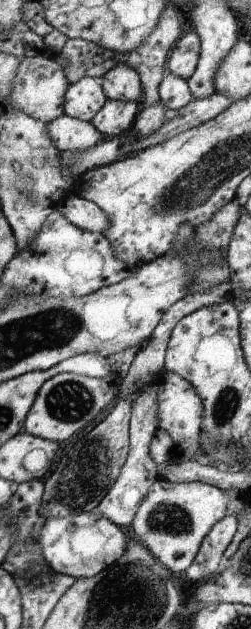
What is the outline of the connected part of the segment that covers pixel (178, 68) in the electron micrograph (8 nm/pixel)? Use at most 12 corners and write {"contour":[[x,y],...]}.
{"contour":[[197,32],[182,37],[168,67],[183,79],[194,76],[202,56]]}

